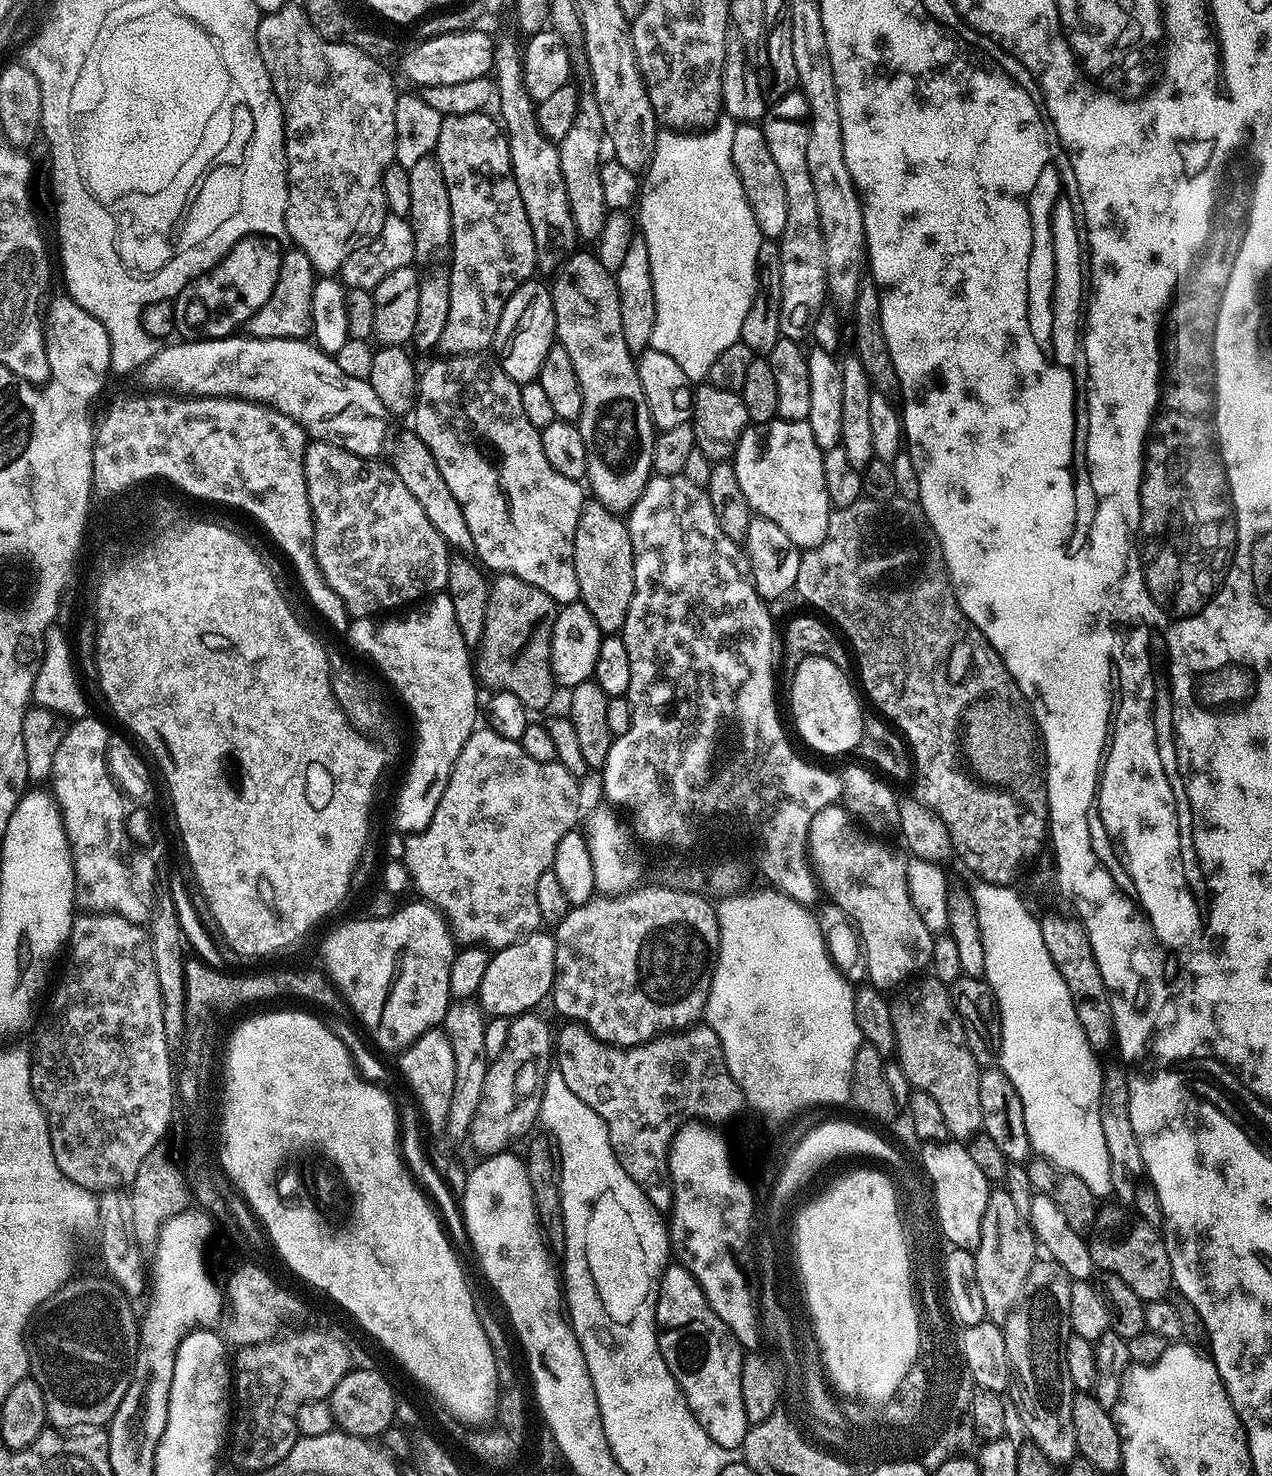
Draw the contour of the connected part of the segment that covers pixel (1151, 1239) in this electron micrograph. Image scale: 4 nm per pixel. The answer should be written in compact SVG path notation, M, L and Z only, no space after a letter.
M1108 1203L1112 1204L1105 1208L1103 1205L1097 1211L1088 1232L1087 1242L1093 1267L1103 1273L1118 1273L1142 1301L1165 1299L1173 1283L1168 1246L1163 1235L1155 1225L1134 1215L1123 1203Z

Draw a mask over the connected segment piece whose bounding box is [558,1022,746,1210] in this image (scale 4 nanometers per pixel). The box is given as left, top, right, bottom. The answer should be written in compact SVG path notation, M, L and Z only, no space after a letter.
M568 1022L565 1025L565 1028L558 1032L558 1068L560 1064L560 1076L564 1079L562 1081L563 1087L567 1091L573 1092L582 1102L586 1102L586 1106L590 1106L590 1110L594 1110L606 1122L608 1133L610 1134L610 1146L614 1150L622 1170L626 1170L626 1174L630 1174L630 1178L634 1178L634 1182L638 1182L638 1186L642 1186L642 1190L650 1198L650 1202L654 1207L661 1210L671 1209L672 1175L668 1169L668 1151L672 1145L672 1139L676 1137L676 1131L693 1118L701 1118L710 1122L725 1121L722 1119L726 1116L735 1117L746 1104L744 1092L738 1086L738 1082L734 1082L734 1078L726 1066L726 1058L724 1057L722 1042L718 1038L718 1034L714 1034L714 1030L707 1026L689 1026L683 1030L661 1034L653 1040L645 1041L644 1044L621 1046L611 1044L606 1040L600 1040L587 1025L581 1022Z

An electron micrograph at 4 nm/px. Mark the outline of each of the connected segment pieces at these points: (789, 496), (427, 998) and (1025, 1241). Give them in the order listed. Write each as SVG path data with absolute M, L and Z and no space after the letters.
M775 419L769 424L752 424L744 433L736 447L734 457L738 486L746 494L755 515L774 522L802 550L817 548L828 537L828 513L830 505L826 494L824 477L824 452L814 442L814 430L810 430L807 420Z
M419 902L420 904L408 904L397 907L396 912L390 914L389 917L378 917L376 919L363 918L364 920L348 920L345 924L340 924L328 937L324 940L324 945L320 948L320 956L324 959L323 971L330 977L331 983L335 985L339 993L343 997L345 1005L364 1023L363 1031L372 1035L372 1040L384 1052L393 1052L399 1054L405 1048L411 1046L416 1039L424 1032L429 1032L431 1028L443 1025L444 1015L448 1009L448 1005L452 1000L450 994L450 966L452 960L456 957L458 948L452 938L452 933L448 930L448 924L444 921L443 915L437 912L431 904L427 902Z
M996 1186L988 1193L986 1214L982 1214L982 1234L974 1249L978 1286L982 1286L982 1302L987 1319L1003 1322L1022 1294L1026 1274L1038 1258L1036 1235L1028 1224L1028 1218L1019 1214L1021 1205L1006 1189Z

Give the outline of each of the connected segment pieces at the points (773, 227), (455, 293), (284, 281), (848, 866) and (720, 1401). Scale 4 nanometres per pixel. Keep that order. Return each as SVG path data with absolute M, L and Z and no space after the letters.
M740 122L734 130L734 142L730 142L730 154L734 162L734 170L742 182L742 190L746 190L746 198L750 202L750 210L754 210L754 222L758 222L761 237L768 242L779 241L782 230L786 230L786 186L782 186L782 174L778 174L778 165L770 155L770 146L766 146L766 134L763 127L756 122Z
M484 112L446 116L436 143L434 155L442 166L442 178L446 178L452 211L450 312L438 345L444 356L487 353L510 294L536 272L534 230L526 218L518 182L512 179L505 133L493 120Z
M299 250L285 251L280 257L280 273L278 282L274 282L274 290L270 298L256 313L248 319L246 328L251 335L260 340L282 338L283 340L302 340L312 330L312 299L318 274L313 270L310 258Z
M839 803L826 806L822 810L818 810L818 814L814 814L814 822L810 822L810 830L808 831L808 859L812 865L812 871L816 873L816 883L819 891L824 892L841 908L843 915L847 917L852 924L855 925L859 932L860 942L862 945L862 956L866 961L866 968L868 964L867 979L876 988L881 990L896 990L901 987L909 978L915 977L921 970L927 969L932 962L932 941L934 933L926 926L926 922L922 922L922 918L918 914L918 910L912 901L912 889L908 882L908 860L905 857L900 857L898 853L891 852L887 848L885 841L880 838L873 838L857 821L848 813L847 808L841 806Z
M679 1262L669 1263L660 1279L660 1293L656 1303L656 1327L660 1337L660 1353L670 1366L670 1374L678 1382L694 1418L718 1442L718 1446L739 1449L744 1443L749 1430L746 1410L742 1406L742 1362L746 1355L745 1349L740 1347L732 1331L714 1314L714 1310L706 1302L706 1294L698 1286L694 1277L685 1270Z

